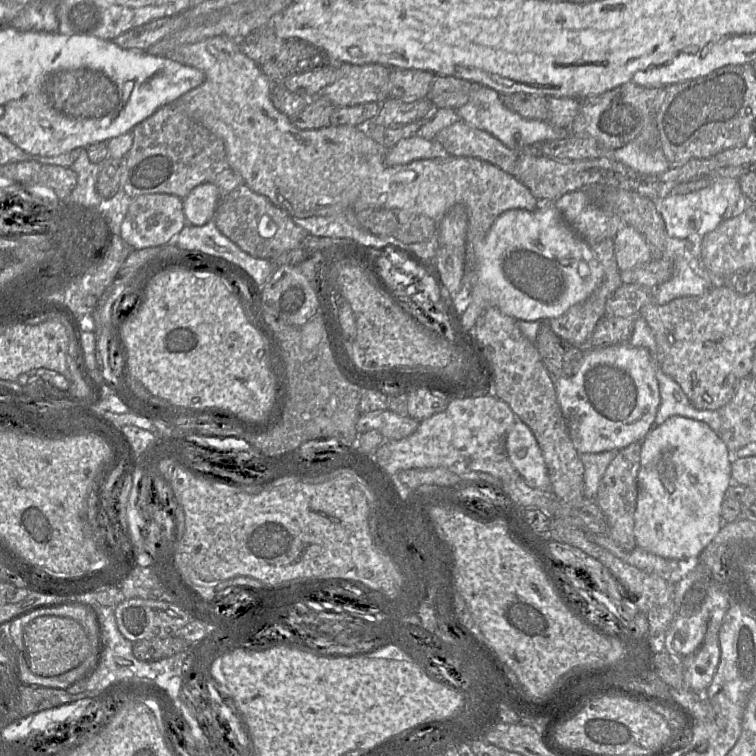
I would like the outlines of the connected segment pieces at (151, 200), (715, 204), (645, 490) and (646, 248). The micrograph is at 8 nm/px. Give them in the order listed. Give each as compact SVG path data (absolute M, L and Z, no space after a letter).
M166 193L140 195L128 202L120 236L134 250L167 244L187 225L183 199Z
M731 177L717 178L713 183L696 192L688 194L669 194L665 198L656 201L658 211L664 221L666 234L671 238L685 239L697 233L703 218L707 215L723 216L727 210L733 208L744 197L739 179Z
M672 416L653 427L641 442L638 497L634 513L636 545L671 560L699 557L722 527L721 505L731 485L731 464L738 458L705 422Z
M624 225L614 237L614 252L620 271L652 260L651 248L647 241L629 225Z

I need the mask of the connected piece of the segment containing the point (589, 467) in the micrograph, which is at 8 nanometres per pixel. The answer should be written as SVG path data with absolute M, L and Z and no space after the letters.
M610 450L600 453L580 454L584 466L583 496L585 498L595 499L600 481L619 451Z

